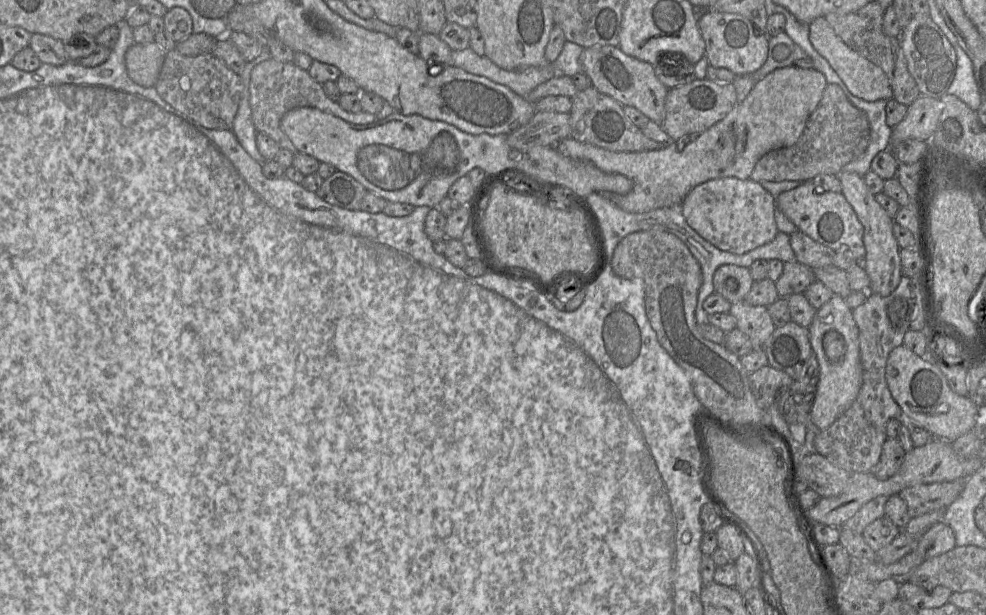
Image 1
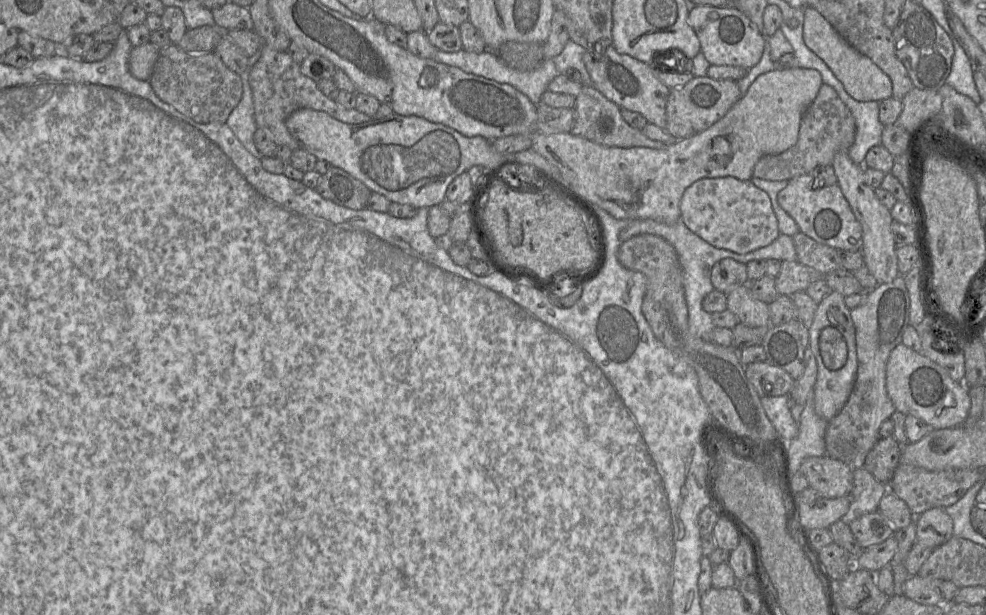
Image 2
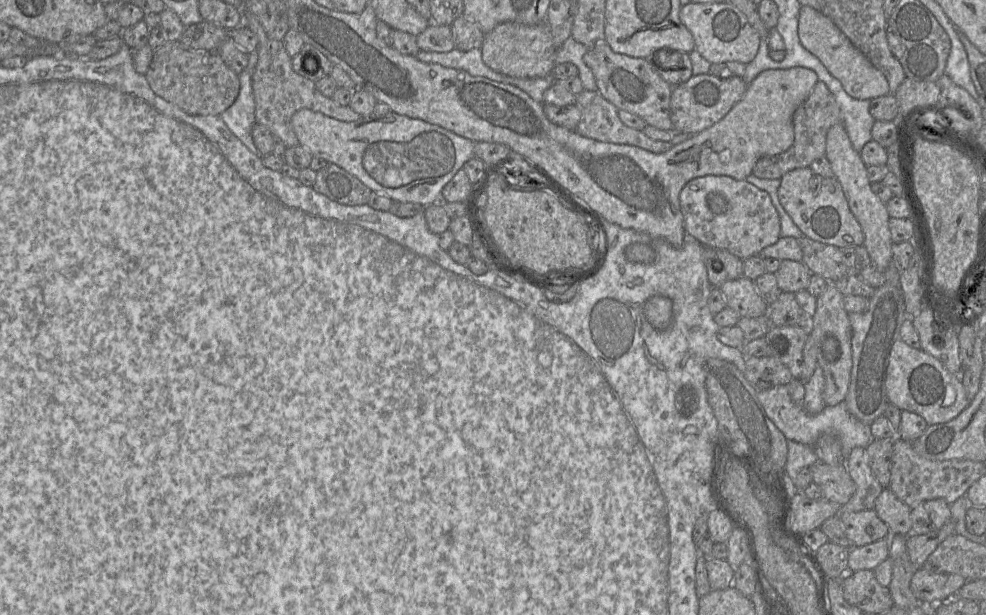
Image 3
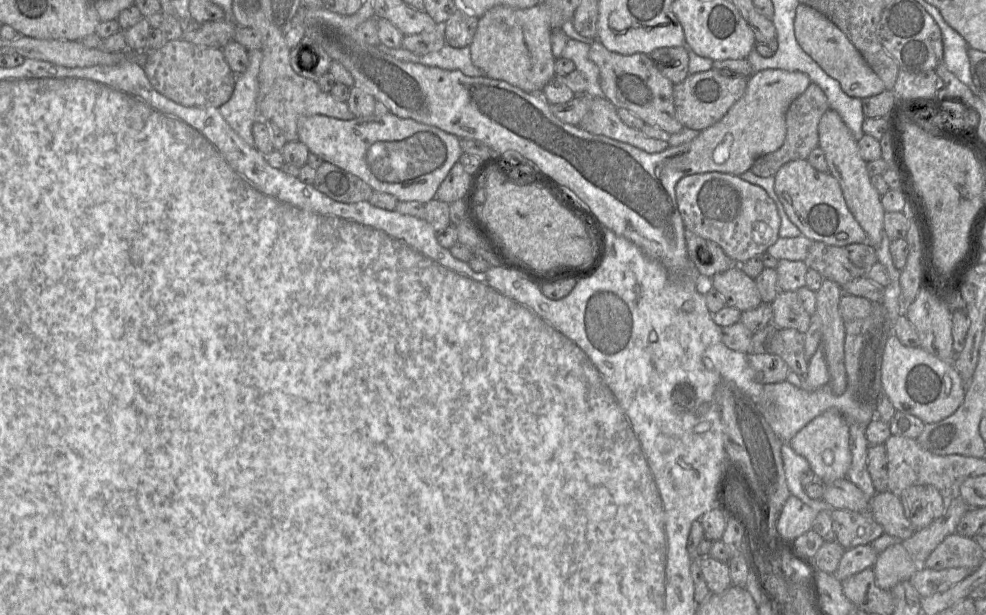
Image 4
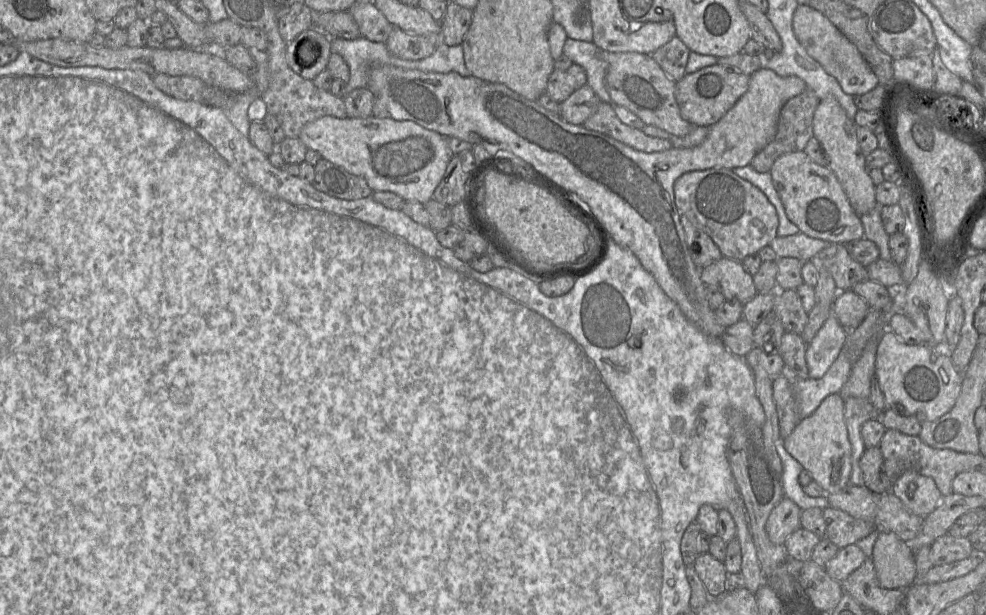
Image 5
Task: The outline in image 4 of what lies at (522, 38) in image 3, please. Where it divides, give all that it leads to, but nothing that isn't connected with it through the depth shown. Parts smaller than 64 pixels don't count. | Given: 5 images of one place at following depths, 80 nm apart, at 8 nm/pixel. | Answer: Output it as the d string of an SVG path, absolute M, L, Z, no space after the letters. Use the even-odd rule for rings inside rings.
M546 3L524 9L495 6L478 20L476 33L469 45L471 61L486 77L503 80L527 93L541 94L544 87L556 75L551 34L551 13Z

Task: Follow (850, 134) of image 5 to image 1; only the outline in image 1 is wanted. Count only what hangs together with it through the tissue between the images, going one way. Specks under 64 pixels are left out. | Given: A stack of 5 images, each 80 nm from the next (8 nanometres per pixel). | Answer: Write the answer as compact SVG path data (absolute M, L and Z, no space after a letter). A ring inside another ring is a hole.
M841 170L837 176L841 183L843 196L852 206L864 228L863 242L866 254L863 261L857 261L857 264L866 270L870 278L868 292L888 296L898 287L902 277L899 255L901 248L893 234L894 220L875 200L874 195L869 191L862 176L844 170Z

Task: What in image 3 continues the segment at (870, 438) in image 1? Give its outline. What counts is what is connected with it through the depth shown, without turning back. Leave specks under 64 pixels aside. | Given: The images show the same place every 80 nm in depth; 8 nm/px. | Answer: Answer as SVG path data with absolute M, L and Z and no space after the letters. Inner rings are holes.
M884 284L876 288L869 298L865 311L848 313L851 324L852 370L845 403L848 412L864 424L871 425L875 419L884 415L889 403L886 394L885 377L889 354L893 344L901 339L903 322L910 318L906 311L904 293L900 287Z

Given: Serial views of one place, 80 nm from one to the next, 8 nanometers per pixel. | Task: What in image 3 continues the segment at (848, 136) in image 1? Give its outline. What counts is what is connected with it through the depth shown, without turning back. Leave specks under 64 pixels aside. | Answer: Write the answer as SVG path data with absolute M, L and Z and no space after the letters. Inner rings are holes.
M818 81L793 114L794 142L791 147L780 154L758 159L753 167L753 175L760 179L781 179L791 170L810 167L815 159L825 155L827 133L838 123L841 123L841 112L835 97L823 82Z

